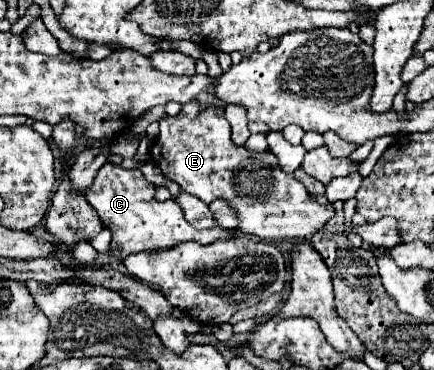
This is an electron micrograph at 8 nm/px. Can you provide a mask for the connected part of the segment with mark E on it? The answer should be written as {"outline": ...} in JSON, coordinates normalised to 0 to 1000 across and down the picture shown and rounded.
{"outline":[[[431,276],[408,314],[371,319],[371,357],[353,384],[348,416],[353,438],[376,459],[376,470],[408,492],[422,519],[435,519],[463,535],[472,551],[509,535],[518,541],[551,589],[551,622],[560,632],[592,638],[601,649],[647,649],[647,643],[717,643],[730,622],[749,611],[749,600],[767,584],[767,557],[730,551],[703,503],[671,470],[647,459],[638,427],[624,405],[583,411],[569,395],[546,395],[532,378],[532,341],[518,319],[514,292],[495,297],[459,297],[454,276]]]}

